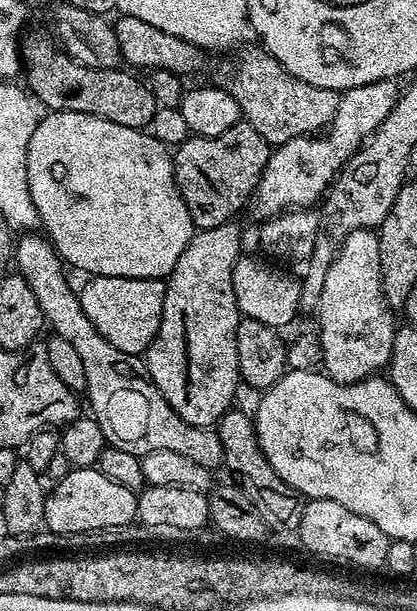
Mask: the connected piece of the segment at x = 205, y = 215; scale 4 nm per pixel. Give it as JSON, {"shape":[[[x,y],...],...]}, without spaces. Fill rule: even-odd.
{"shape":[[[246,120],[233,124],[221,136],[188,137],[174,151],[175,183],[179,195],[189,208],[191,223],[196,230],[224,226],[232,221],[239,209],[246,207],[254,195],[261,172],[269,160],[272,147]]]}

